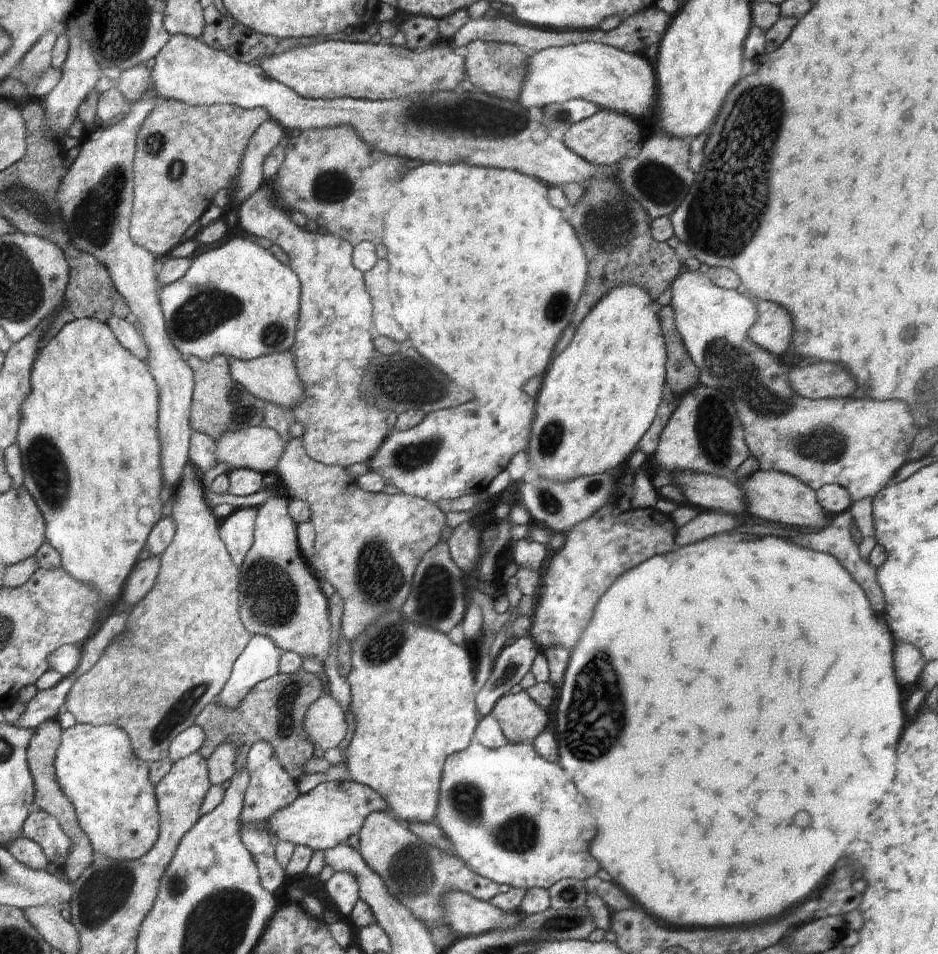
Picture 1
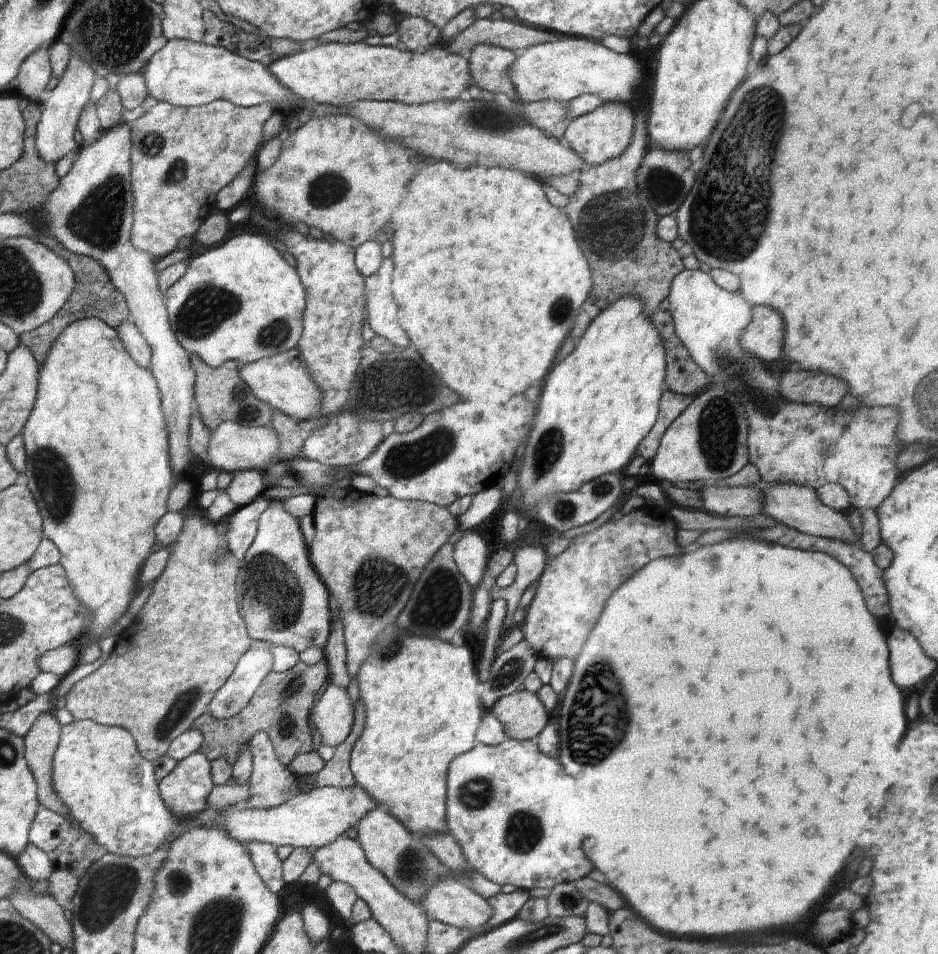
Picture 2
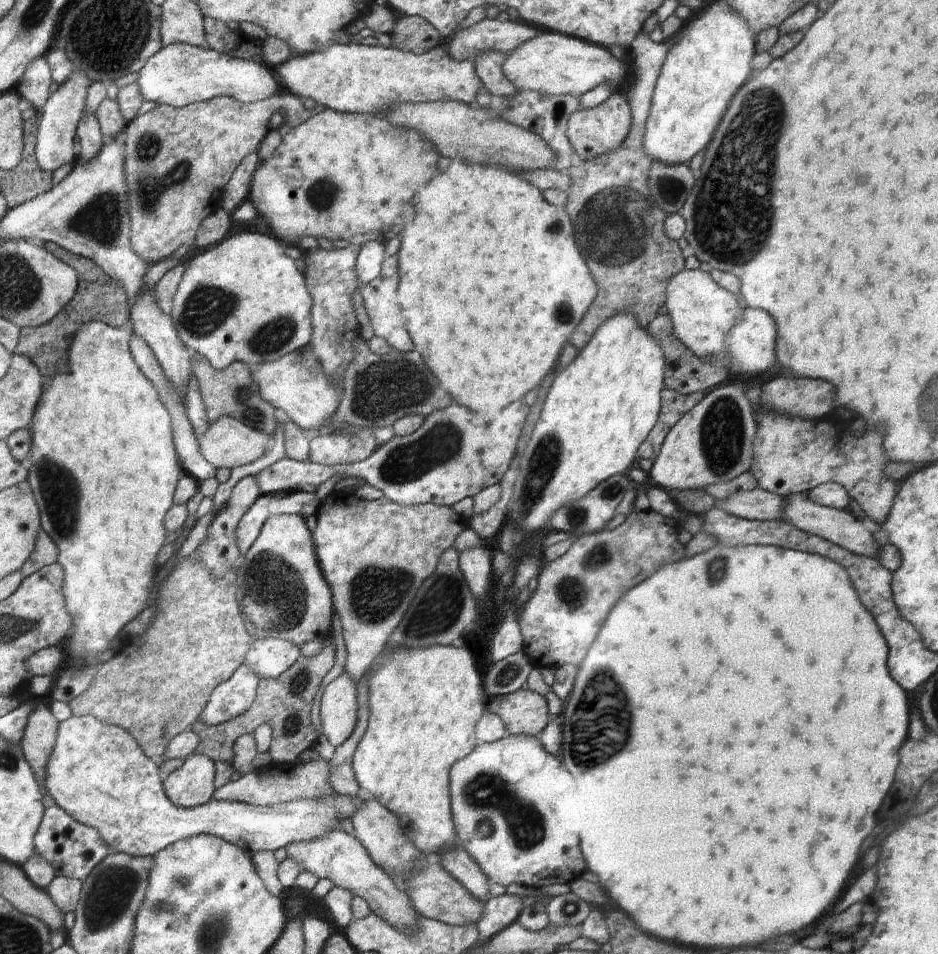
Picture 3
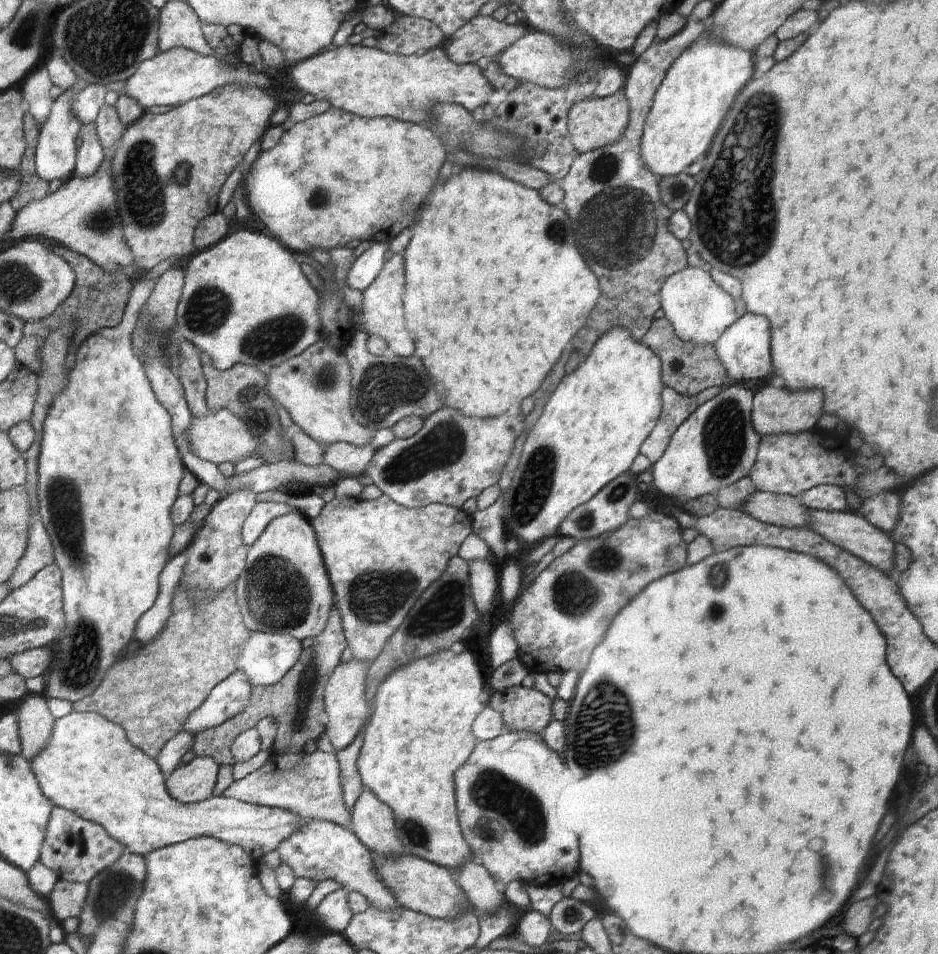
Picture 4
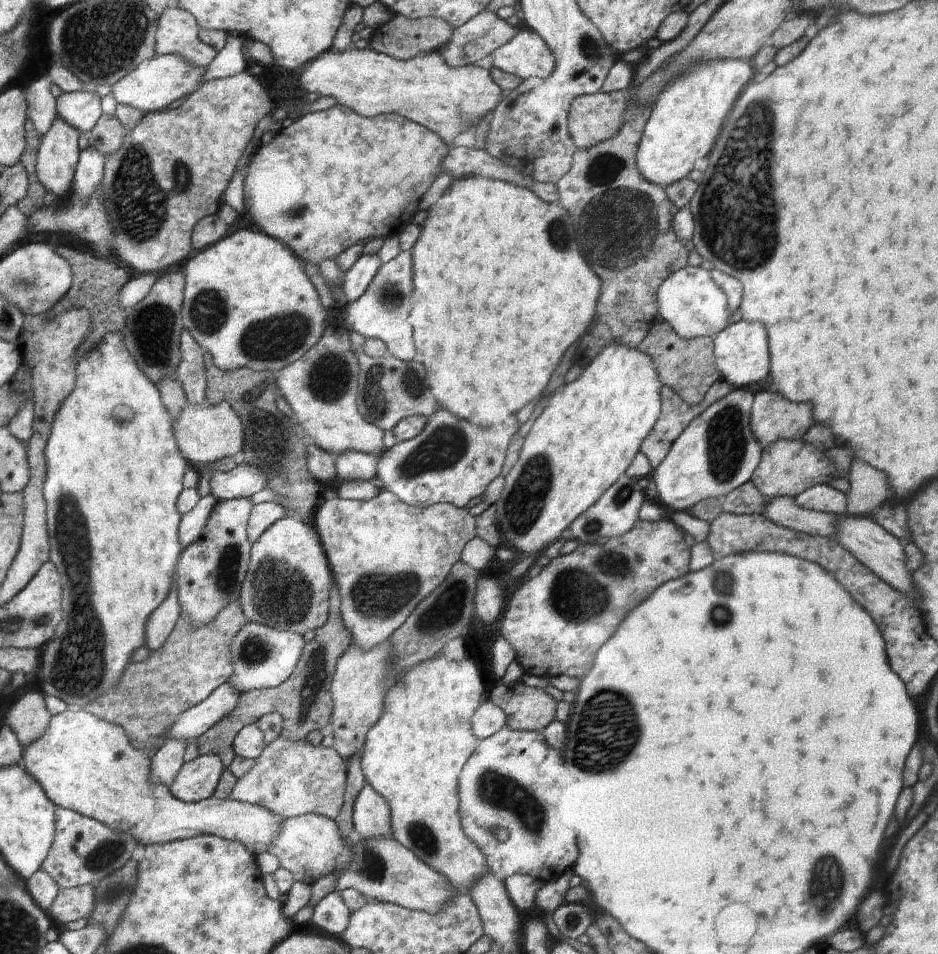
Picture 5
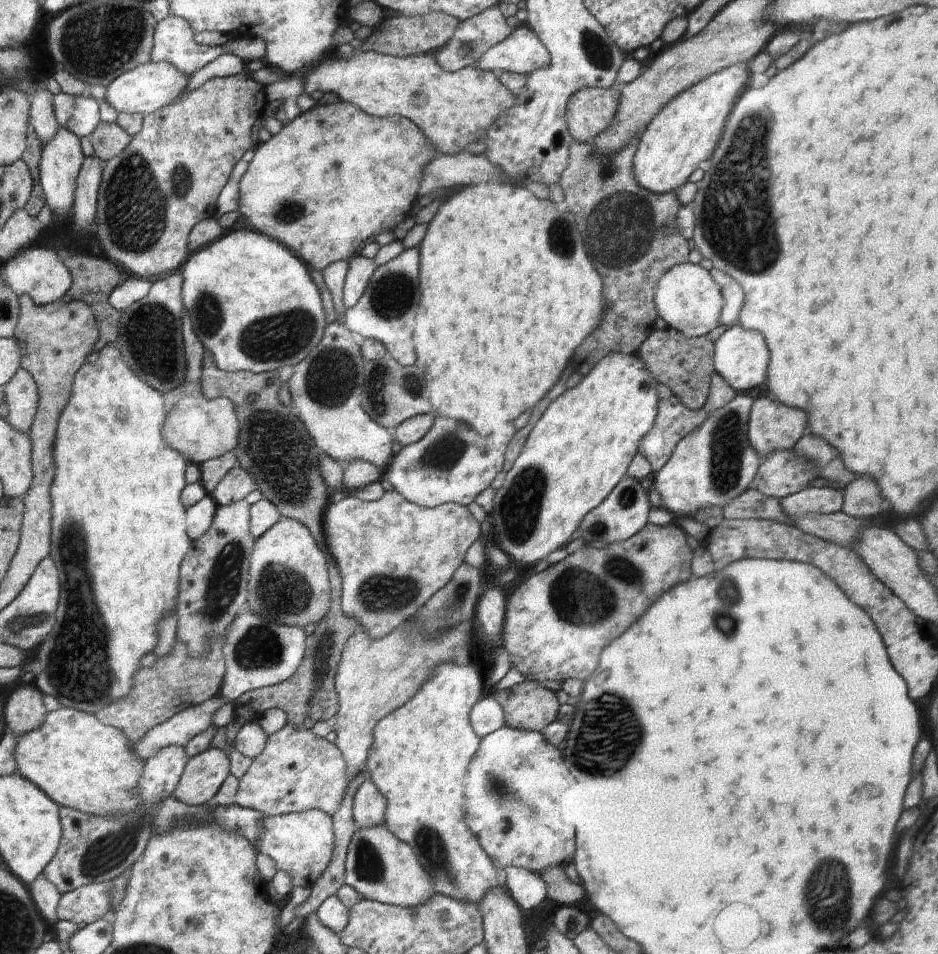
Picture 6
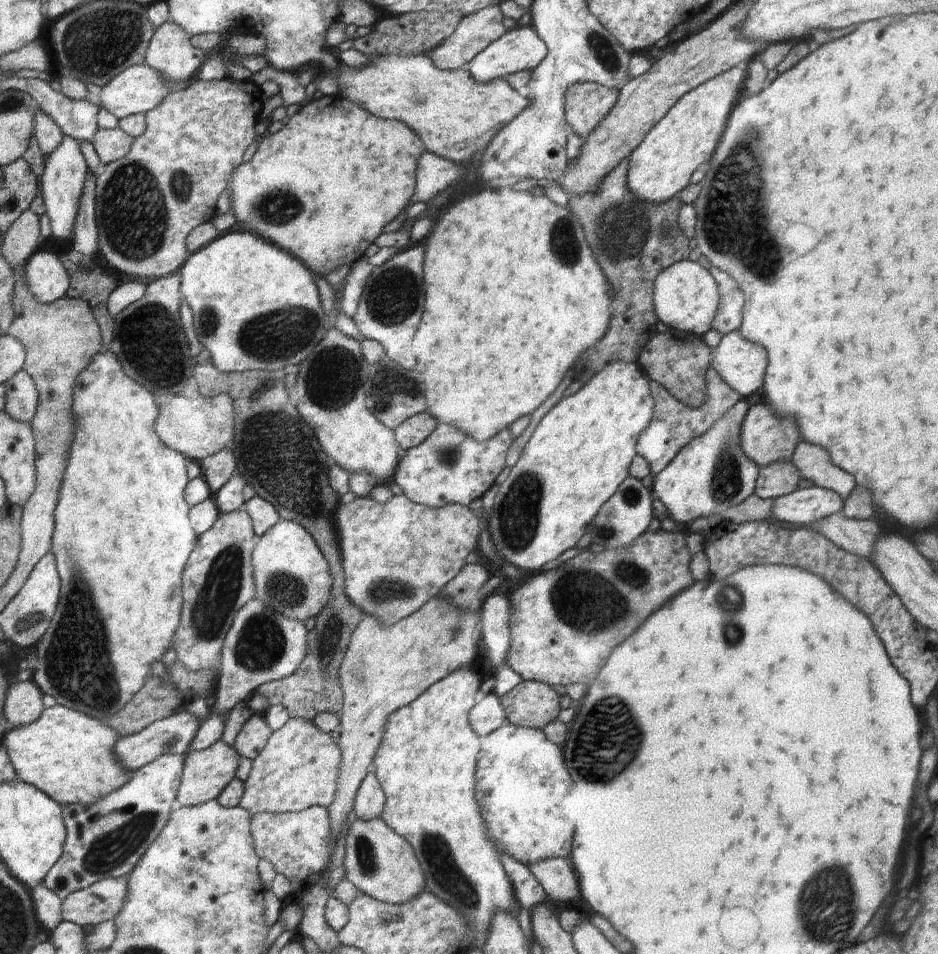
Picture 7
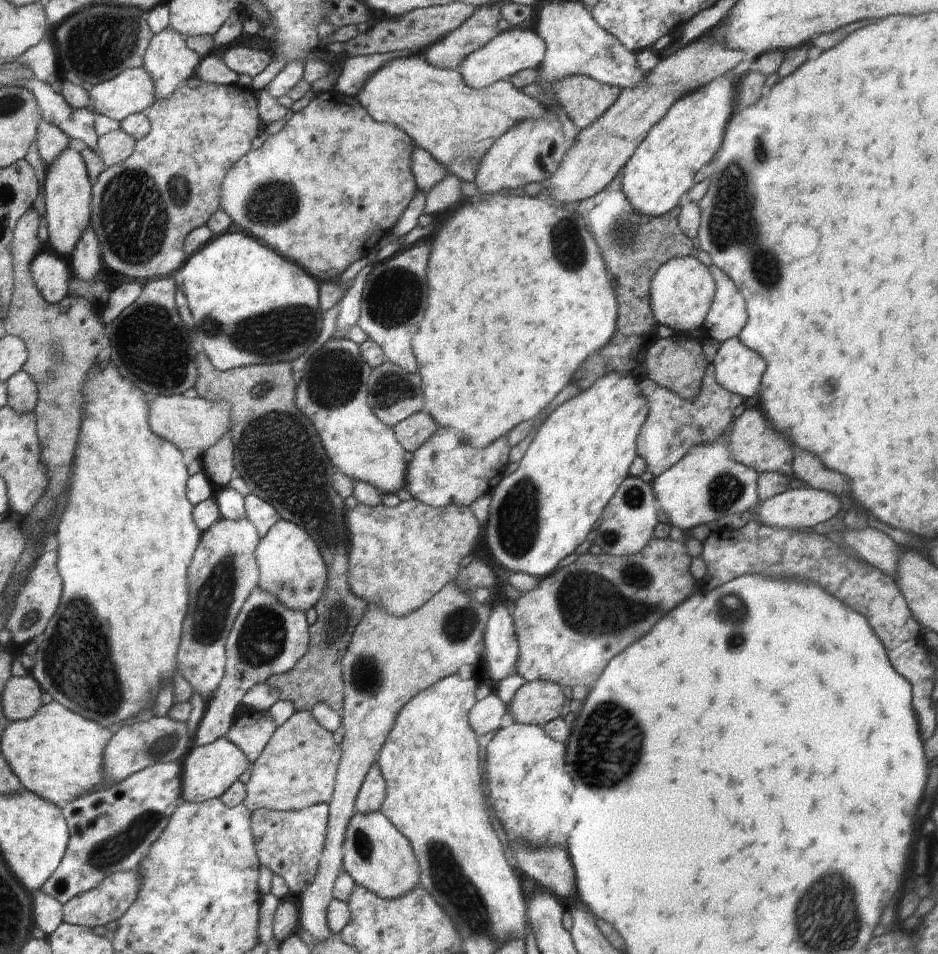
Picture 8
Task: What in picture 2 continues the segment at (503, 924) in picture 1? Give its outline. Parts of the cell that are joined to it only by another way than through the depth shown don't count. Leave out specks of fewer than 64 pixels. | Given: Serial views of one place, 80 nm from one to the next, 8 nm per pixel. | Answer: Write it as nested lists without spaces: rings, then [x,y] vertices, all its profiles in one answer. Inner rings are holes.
[[[440,879],[430,888],[419,904],[430,920],[473,931],[484,927],[492,916],[491,904],[456,879]]]

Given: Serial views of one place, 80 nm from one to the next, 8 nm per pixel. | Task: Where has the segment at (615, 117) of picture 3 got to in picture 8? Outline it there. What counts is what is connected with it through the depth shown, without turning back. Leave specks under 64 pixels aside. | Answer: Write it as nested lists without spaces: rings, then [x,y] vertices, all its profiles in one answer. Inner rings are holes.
[[[574,75],[555,84],[557,103],[580,130],[598,120],[616,102],[621,88]]]

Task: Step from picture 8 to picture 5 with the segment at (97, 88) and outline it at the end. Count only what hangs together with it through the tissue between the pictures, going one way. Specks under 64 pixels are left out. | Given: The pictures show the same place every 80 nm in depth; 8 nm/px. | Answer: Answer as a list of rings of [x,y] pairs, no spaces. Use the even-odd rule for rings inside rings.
[[[178,55],[154,56],[140,63],[134,71],[123,76],[111,86],[111,93],[117,103],[139,108],[144,114],[162,111],[174,100],[182,100],[186,96],[203,87],[205,68],[189,63]]]

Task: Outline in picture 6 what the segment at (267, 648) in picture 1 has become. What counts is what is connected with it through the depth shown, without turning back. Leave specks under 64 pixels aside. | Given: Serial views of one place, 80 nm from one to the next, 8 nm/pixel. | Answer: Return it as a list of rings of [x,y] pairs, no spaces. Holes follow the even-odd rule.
[[[217,695],[196,707],[178,712],[172,719],[146,732],[136,744],[131,744],[132,750],[144,763],[162,748],[180,746],[184,749],[200,732],[212,725],[214,714],[224,704],[227,704],[226,700]]]

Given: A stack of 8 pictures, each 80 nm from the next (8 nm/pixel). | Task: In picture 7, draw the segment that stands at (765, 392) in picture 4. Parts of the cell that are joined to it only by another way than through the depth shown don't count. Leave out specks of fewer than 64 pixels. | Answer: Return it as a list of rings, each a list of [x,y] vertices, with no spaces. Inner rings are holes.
[[[754,404],[749,406],[746,417],[740,428],[740,448],[748,460],[752,460],[759,468],[766,468],[768,464],[776,462],[790,462],[796,446],[800,442],[796,420],[788,420],[788,416],[776,416],[771,406]]]

